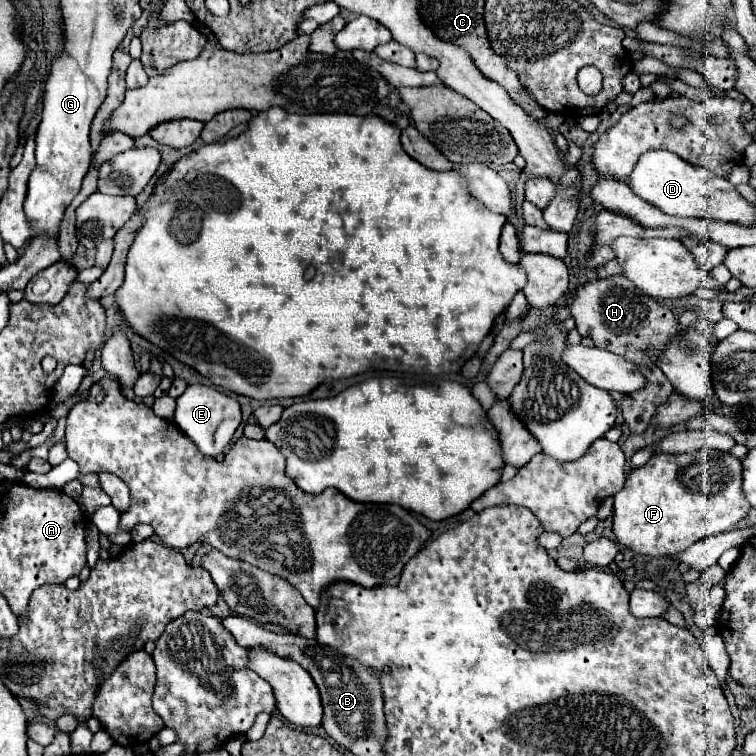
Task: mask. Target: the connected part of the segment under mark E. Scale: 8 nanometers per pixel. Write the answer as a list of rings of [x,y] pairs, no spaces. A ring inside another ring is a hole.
[[[189,385],[185,393],[177,399],[177,409],[173,415],[175,425],[197,445],[197,449],[205,457],[217,457],[225,445],[229,445],[235,429],[241,423],[241,409],[239,403],[209,385]],[[221,427],[221,439],[215,439],[215,431]]]

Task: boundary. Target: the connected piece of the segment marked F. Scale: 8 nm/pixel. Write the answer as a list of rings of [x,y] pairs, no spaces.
[[[709,447],[681,455],[661,453],[653,455],[643,467],[633,469],[625,481],[625,487],[613,495],[613,533],[621,545],[629,547],[635,553],[651,557],[675,555],[699,539],[727,533],[731,531],[731,527],[735,529],[735,525],[747,517],[749,507],[751,505],[741,493],[737,457]]]

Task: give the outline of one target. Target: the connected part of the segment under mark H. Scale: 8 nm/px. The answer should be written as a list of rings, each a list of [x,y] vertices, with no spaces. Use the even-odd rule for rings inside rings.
[[[615,275],[605,281],[587,283],[575,295],[571,303],[571,315],[583,337],[591,337],[595,347],[617,353],[623,359],[631,361],[647,379],[647,385],[643,389],[623,395],[623,399],[617,405],[630,431],[638,434],[644,433],[650,425],[656,408],[664,403],[665,397],[673,391],[669,379],[657,367],[653,357],[657,351],[663,351],[671,343],[675,333],[681,331],[677,317],[671,313],[669,307],[661,305],[657,299],[651,299],[639,293],[635,285],[631,285],[631,281],[627,281],[623,275]],[[637,410],[643,411],[643,416],[636,415]]]

